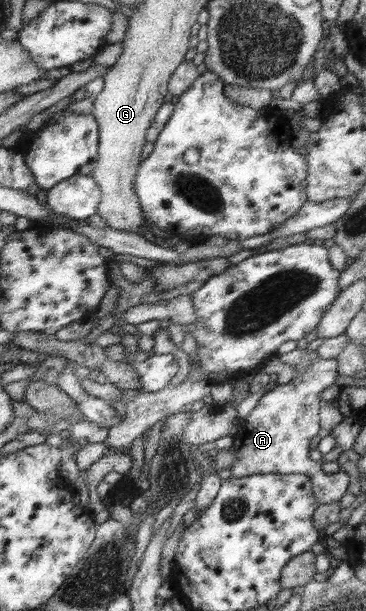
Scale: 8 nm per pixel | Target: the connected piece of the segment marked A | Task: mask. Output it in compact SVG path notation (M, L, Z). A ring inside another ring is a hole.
M337 359L314 360L310 367L303 372L297 372L296 377L286 384L274 384L270 387L251 413L241 420L241 426L233 436L231 451L237 455L237 461L228 468L235 478L251 476L257 473L279 473L279 474L304 474L309 476L313 485L313 492L319 504L329 504L337 502L347 492L349 488L349 474L338 472L327 474L321 469L322 462L315 462L310 458L309 448L311 439L317 436L319 427L319 404L321 404L320 394L337 380L338 362Z

